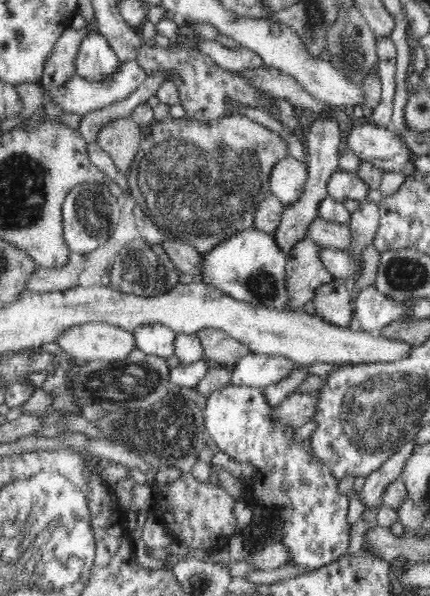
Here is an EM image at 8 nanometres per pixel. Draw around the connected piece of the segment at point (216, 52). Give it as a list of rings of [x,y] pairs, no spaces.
[[[202,40],[197,49],[209,55],[220,67],[233,72],[264,66],[258,54],[242,45],[230,49],[218,42]]]

